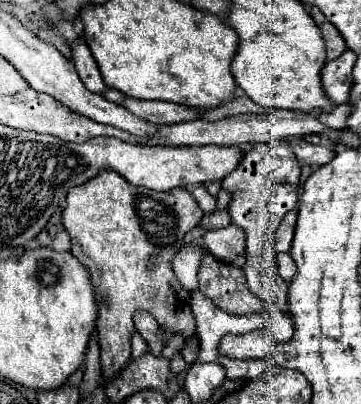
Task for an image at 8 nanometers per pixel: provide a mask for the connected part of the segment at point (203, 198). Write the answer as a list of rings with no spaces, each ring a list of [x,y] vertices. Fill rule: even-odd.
[[[198,185],[198,187],[192,191],[192,195],[194,195],[194,199],[198,201],[198,205],[202,207],[204,213],[212,213],[212,211],[214,211],[214,207],[216,207],[216,199],[206,191],[204,185]]]

